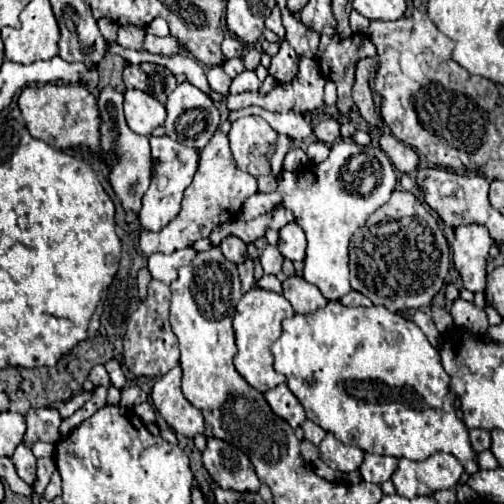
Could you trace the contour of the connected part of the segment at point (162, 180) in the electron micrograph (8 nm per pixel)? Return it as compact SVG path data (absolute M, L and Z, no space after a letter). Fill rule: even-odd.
M150 136L150 150L152 150L152 158L158 160L156 164L156 170L154 170L154 178L152 178L152 184L146 192L146 196L142 198L142 208L138 212L138 220L140 220L140 226L142 230L148 230L148 232L158 232L162 230L172 218L176 218L176 214L180 212L180 200L182 200L182 194L184 190L190 186L192 182L192 176L198 168L198 152L194 148L188 148L184 144L178 144L176 140L168 138L168 136L162 136L162 138L156 138L156 136Z

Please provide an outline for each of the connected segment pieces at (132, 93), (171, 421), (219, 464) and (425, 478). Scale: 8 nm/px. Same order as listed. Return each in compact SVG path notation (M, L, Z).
M126 90L124 94L124 114L128 126L142 136L150 136L156 126L164 124L166 108L154 100L154 96L142 90Z
M180 366L172 368L154 384L150 396L156 410L174 432L194 438L196 434L204 434L204 418L202 412L184 398L180 390L180 376Z
M208 438L202 460L214 484L220 488L236 492L258 492L260 480L254 472L254 466L236 446L218 438Z
M436 452L422 462L400 458L392 482L400 496L416 498L420 494L456 488L462 472L464 468L456 456Z

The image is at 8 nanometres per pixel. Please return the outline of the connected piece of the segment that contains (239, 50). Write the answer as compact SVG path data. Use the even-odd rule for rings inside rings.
M228 36L224 42L222 42L222 52L224 52L224 58L230 60L230 58L242 58L244 54L244 46L240 40Z

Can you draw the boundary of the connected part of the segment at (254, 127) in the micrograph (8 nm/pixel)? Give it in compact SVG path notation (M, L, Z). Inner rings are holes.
M260 116L238 118L236 122L232 122L232 130L230 130L228 138L230 138L232 156L240 170L250 172L254 178L270 172L270 156L274 154L274 140L278 138L278 132L264 118L260 118Z

